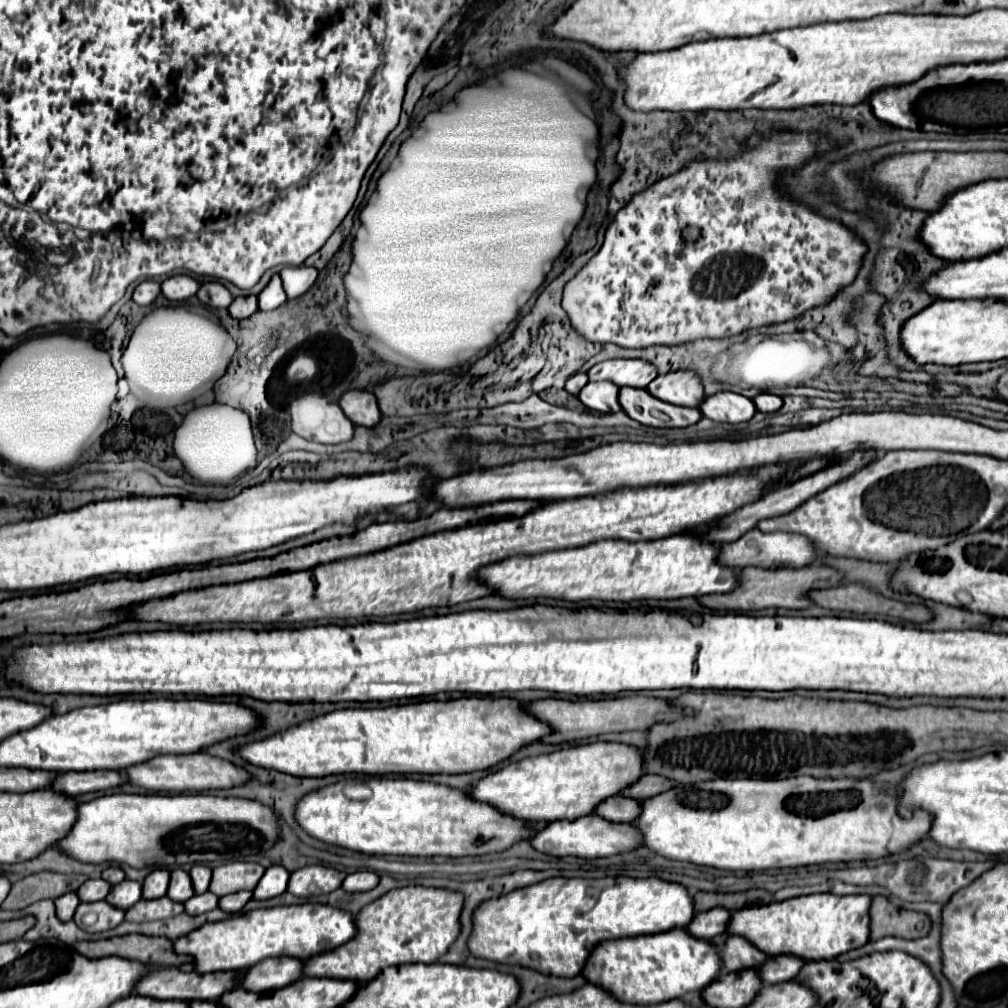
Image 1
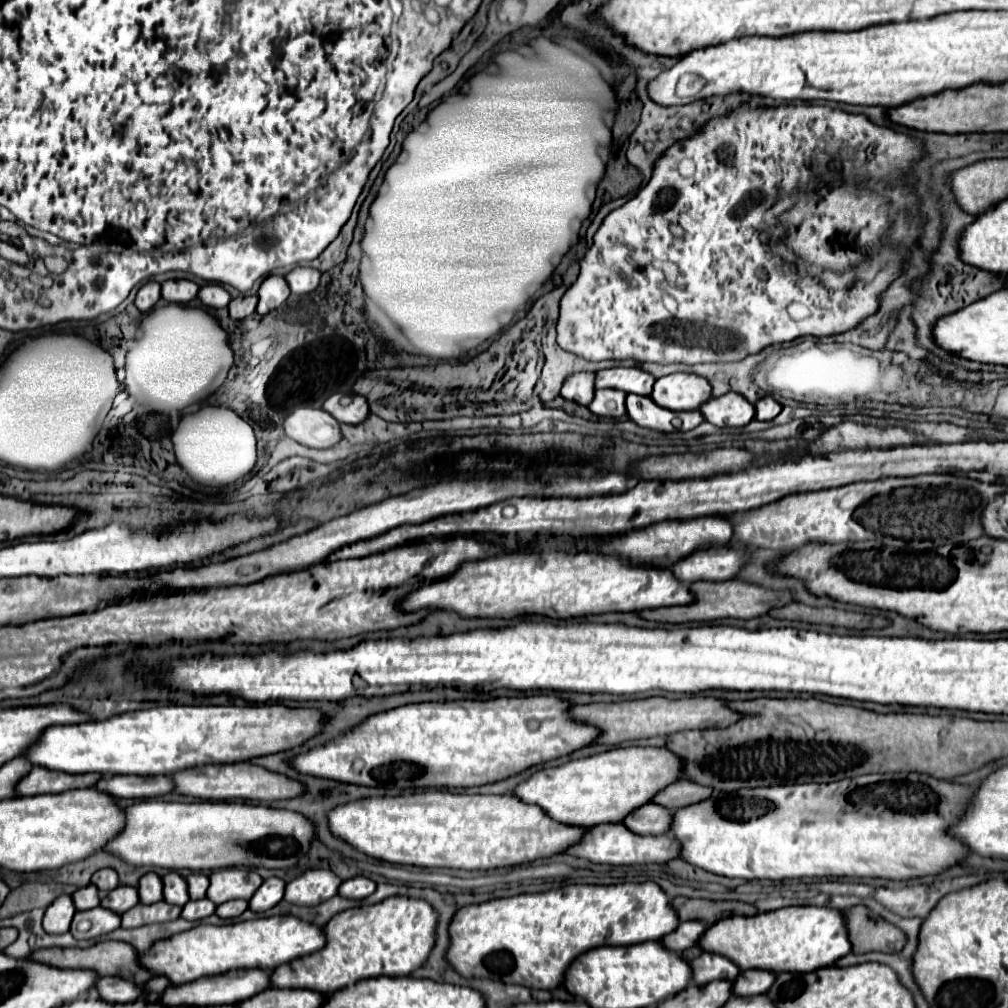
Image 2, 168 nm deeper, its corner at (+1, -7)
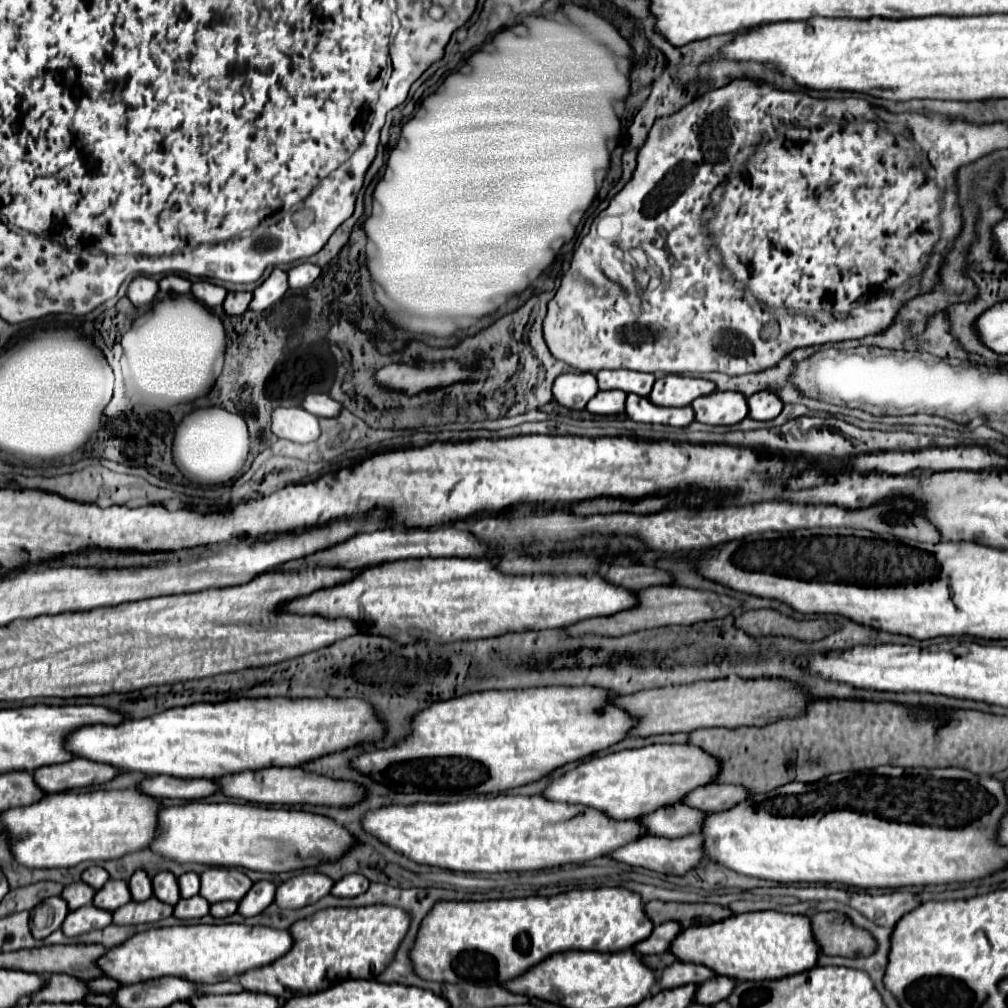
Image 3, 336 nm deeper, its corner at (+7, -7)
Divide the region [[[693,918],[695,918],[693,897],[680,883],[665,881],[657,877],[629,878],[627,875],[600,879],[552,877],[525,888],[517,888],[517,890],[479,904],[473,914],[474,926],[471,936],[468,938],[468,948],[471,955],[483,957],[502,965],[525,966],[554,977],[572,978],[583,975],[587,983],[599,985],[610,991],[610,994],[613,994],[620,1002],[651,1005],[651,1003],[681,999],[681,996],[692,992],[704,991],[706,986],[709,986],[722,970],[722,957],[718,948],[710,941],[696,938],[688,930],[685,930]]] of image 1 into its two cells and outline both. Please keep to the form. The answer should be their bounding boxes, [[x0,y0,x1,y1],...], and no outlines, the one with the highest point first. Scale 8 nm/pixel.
[[468,875,695,978],[581,929,722,1005]]

